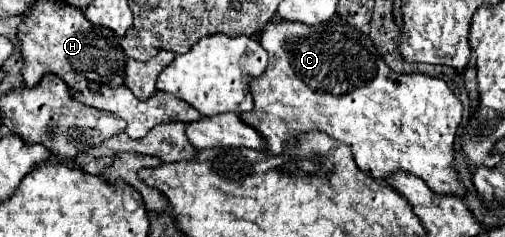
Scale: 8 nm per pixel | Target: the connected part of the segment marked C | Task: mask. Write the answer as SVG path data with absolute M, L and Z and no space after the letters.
M332 18L326 26L302 26L302 22L272 20L260 32L258 42L268 52L268 66L262 76L250 82L252 96L256 98L254 110L240 118L264 136L266 148L272 154L282 154L284 144L294 142L298 134L320 130L350 146L358 168L376 180L382 180L384 174L388 176L394 170L406 170L422 178L430 190L438 194L464 196L464 186L458 182L458 174L452 168L454 136L462 121L463 106L444 80L426 74L392 72L372 40L338 18Z

